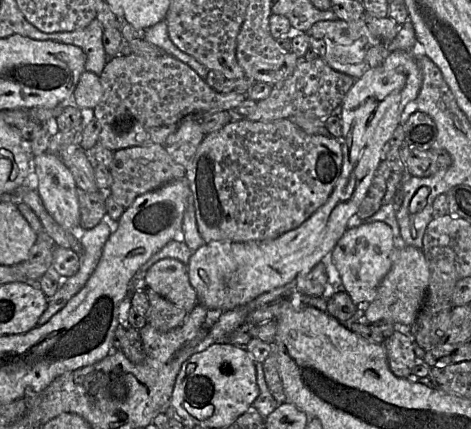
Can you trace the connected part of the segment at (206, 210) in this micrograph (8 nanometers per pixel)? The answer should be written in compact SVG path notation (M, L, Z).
M234 118L218 131L205 135L192 162L186 168L185 179L193 198L196 222L200 236L206 243L214 241L263 241L277 238L299 227L328 200L340 177L342 162L342 142L331 135L307 134L288 118L264 122L250 121L246 118Z

